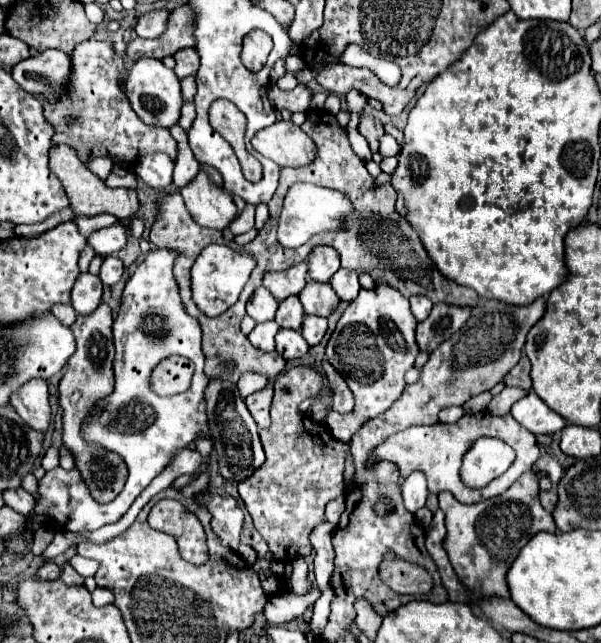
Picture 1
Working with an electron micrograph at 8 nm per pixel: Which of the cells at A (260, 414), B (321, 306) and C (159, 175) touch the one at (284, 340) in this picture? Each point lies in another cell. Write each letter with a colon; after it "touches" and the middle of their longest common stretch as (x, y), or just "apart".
A: apart
B: apart
C: apart

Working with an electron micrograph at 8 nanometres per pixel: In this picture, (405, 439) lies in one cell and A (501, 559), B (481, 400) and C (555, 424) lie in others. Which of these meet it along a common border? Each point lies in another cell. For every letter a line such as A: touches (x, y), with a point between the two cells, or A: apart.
A: touches (487, 498)
B: touches (475, 414)
C: touches (522, 425)

